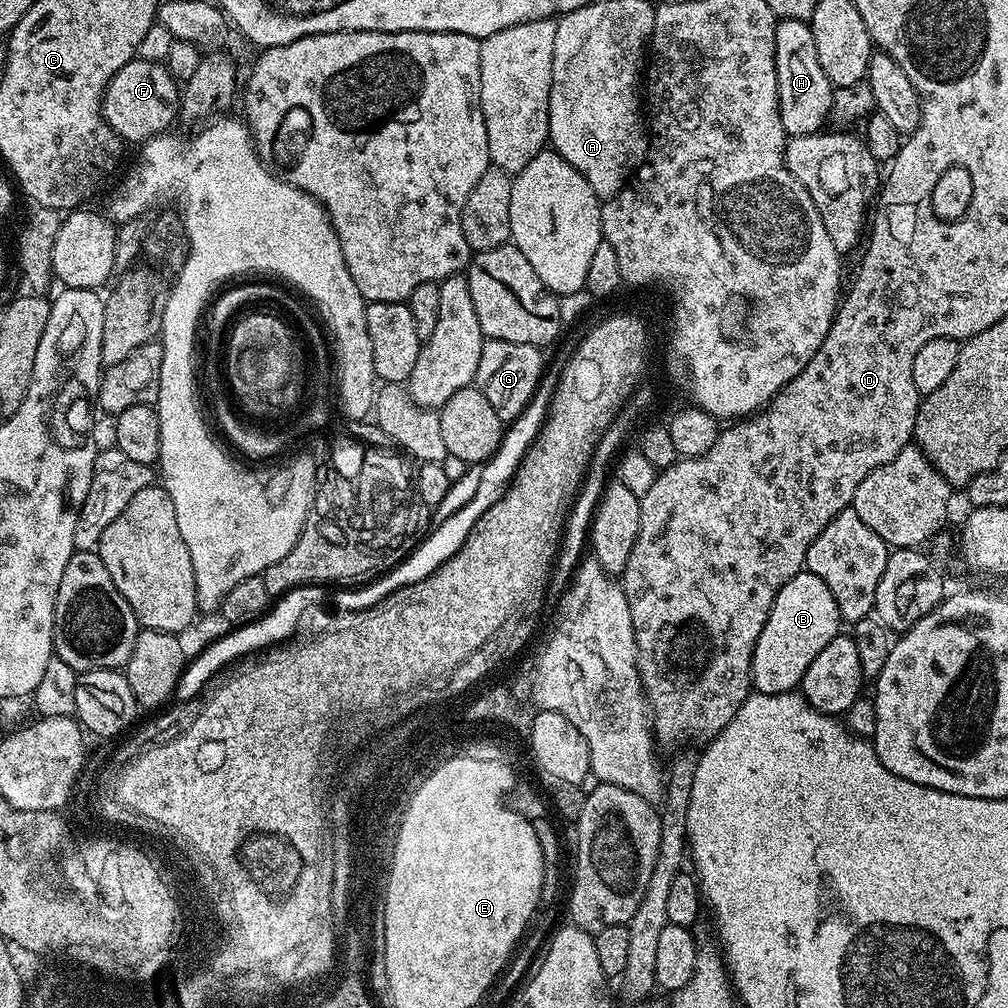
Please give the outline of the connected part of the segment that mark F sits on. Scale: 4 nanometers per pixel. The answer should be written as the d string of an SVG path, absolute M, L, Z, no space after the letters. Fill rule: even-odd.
M137 58L126 62L126 66L122 66L114 78L110 78L104 91L102 111L106 122L120 135L121 140L140 146L145 140L165 135L171 129L168 127L172 119L176 120L181 111L181 91L181 85L167 63Z

